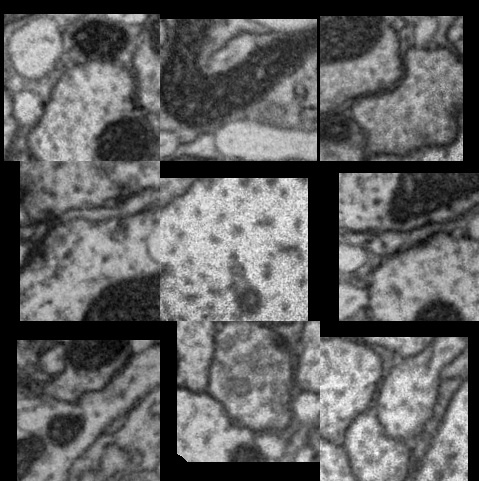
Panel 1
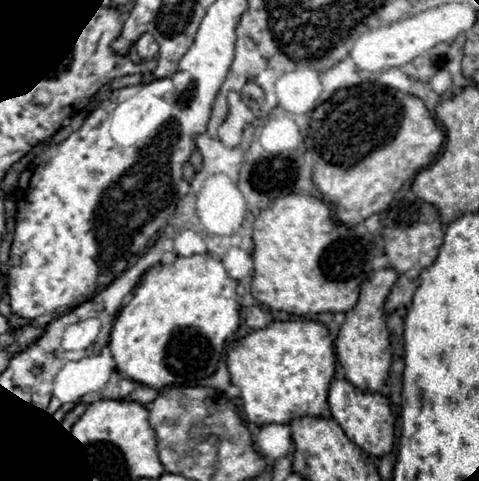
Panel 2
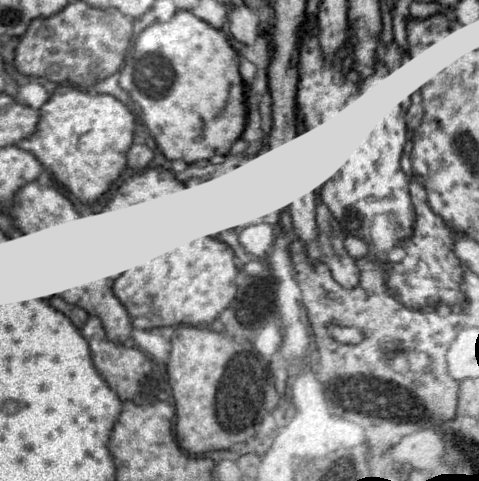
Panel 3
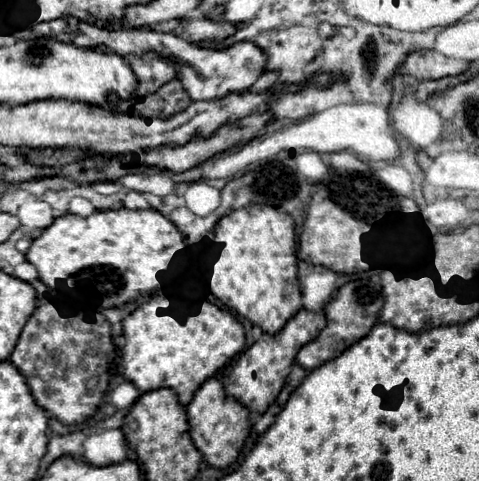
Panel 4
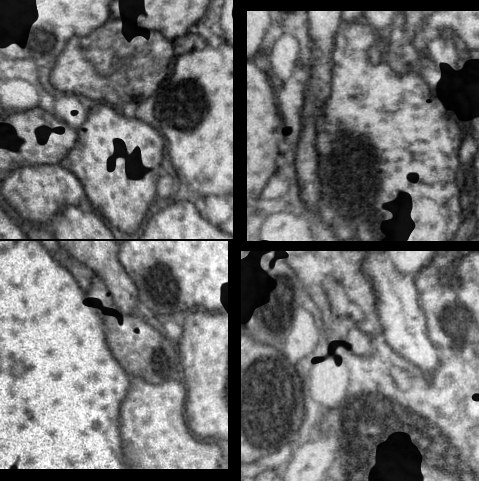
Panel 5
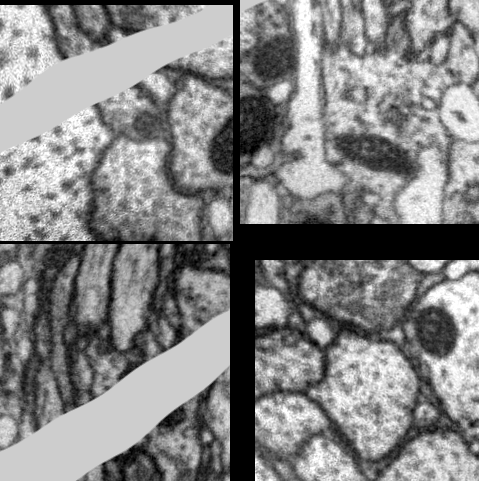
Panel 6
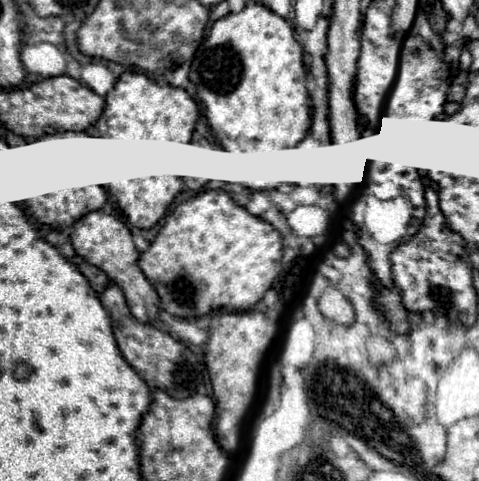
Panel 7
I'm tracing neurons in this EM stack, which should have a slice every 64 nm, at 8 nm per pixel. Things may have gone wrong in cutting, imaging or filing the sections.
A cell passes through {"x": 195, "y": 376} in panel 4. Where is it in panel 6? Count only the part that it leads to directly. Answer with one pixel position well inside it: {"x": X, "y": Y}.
{"x": 368, "y": 392}

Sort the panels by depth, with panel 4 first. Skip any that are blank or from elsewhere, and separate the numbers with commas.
4, 6, 3, 7, 5, 2, 1

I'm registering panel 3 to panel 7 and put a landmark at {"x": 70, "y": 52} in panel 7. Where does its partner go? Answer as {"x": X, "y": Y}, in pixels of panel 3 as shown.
{"x": 8, "y": 70}

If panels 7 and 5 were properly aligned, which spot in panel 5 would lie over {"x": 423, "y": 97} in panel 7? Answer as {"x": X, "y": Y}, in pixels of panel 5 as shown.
{"x": 434, "y": 142}

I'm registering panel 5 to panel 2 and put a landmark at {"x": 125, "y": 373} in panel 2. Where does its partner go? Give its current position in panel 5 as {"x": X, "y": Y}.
{"x": 213, "y": 42}

